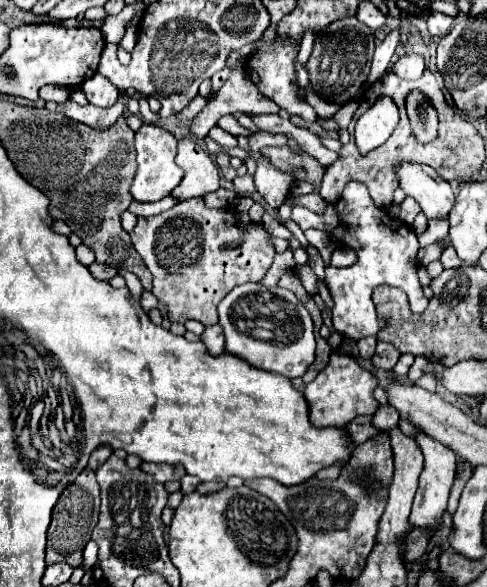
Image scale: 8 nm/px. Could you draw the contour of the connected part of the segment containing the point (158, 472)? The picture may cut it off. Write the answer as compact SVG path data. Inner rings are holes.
M142 462L140 470L148 472L150 476L154 476L156 482L162 482L162 484L170 482L170 480L180 480L186 474L182 466L178 468L178 466L170 466L170 464L148 464L148 462Z

